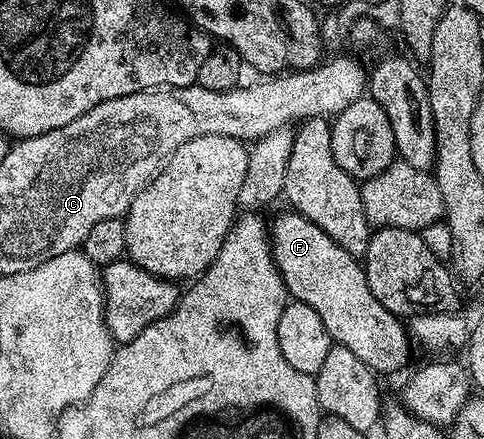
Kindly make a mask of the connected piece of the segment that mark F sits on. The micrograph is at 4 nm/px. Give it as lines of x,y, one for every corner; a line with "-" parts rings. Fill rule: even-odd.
285,210
269,225
270,253
278,267
287,293
312,306
324,322
333,343
344,346
376,374
398,372
410,360
412,337
407,325
390,313
372,294
359,257
348,254
344,246
332,242
320,226
308,222
299,212

